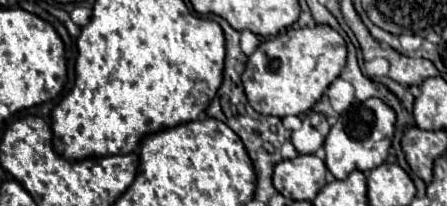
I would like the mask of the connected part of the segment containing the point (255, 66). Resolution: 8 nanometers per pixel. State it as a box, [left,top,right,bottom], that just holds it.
[242,26,346,116]

